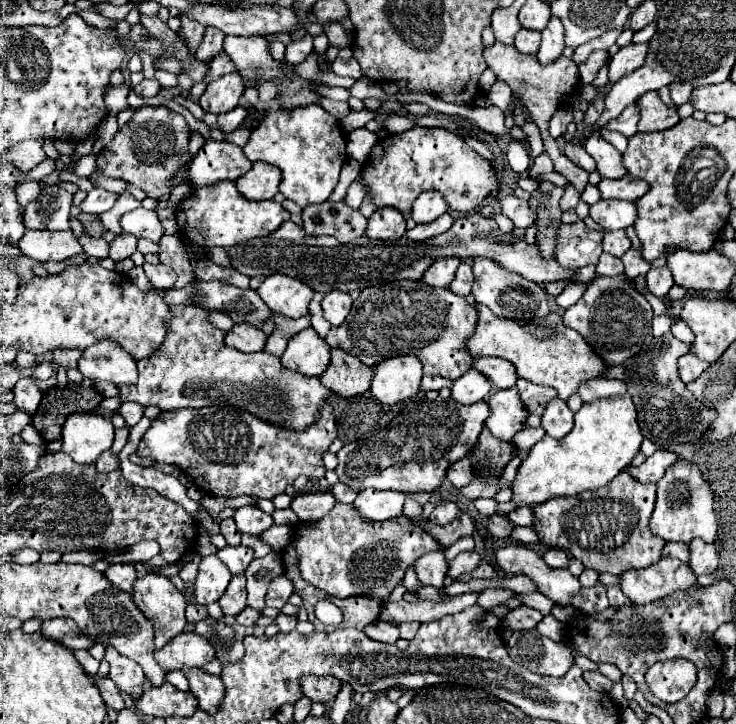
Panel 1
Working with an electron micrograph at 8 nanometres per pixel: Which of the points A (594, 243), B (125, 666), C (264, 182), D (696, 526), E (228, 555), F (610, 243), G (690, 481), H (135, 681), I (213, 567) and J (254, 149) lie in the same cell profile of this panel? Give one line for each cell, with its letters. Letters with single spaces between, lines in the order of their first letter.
A
B H
C
D G
E
F
I
J

